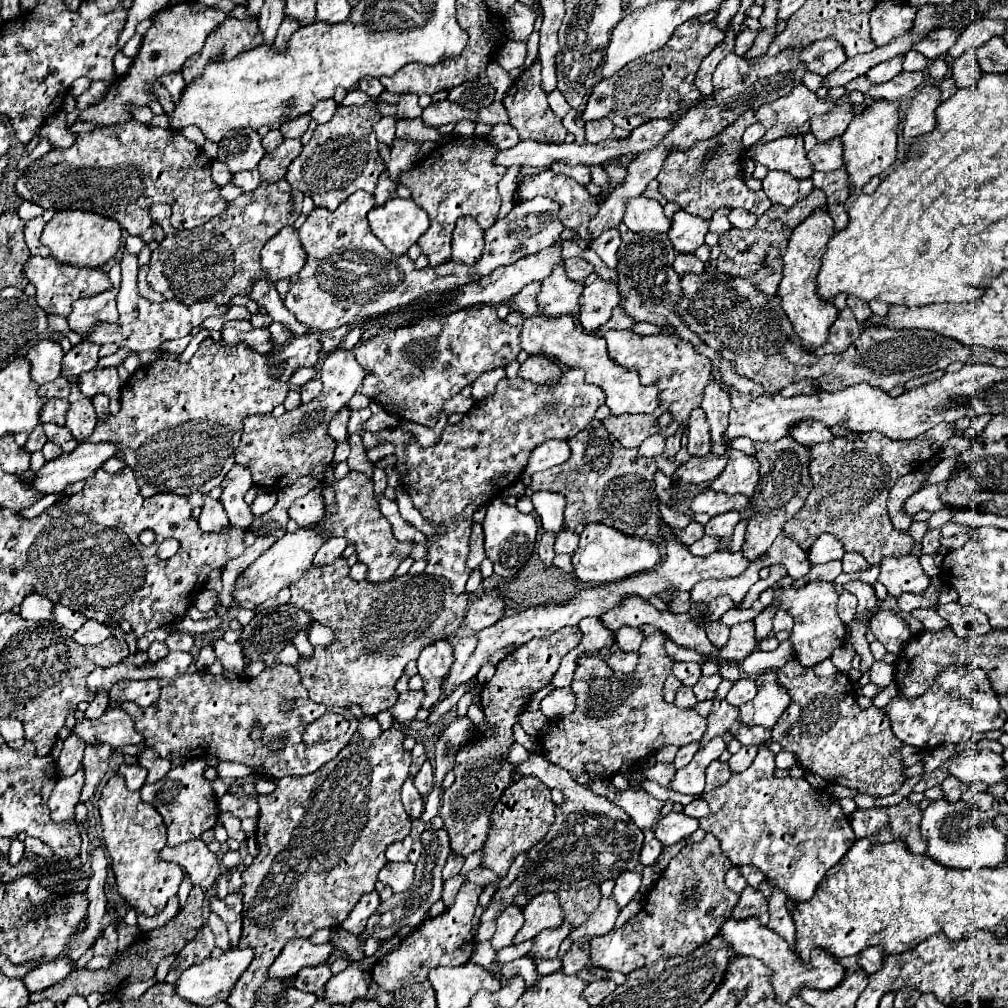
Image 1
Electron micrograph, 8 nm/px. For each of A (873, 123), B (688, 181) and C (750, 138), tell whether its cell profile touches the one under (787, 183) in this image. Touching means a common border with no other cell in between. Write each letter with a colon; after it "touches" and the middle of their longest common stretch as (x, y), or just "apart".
A: apart
B: touches (767, 196)
C: apart

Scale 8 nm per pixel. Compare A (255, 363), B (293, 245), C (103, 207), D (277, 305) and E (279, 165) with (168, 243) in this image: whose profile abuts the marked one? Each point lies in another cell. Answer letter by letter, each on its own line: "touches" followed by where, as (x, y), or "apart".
A: apart
B: touches (264, 245)
C: touches (201, 224)
D: touches (254, 285)
E: touches (273, 181)

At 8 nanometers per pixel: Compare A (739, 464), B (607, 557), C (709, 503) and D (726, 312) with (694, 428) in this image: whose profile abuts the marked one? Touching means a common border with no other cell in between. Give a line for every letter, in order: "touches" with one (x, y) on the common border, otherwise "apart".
A: apart
B: apart
C: apart
D: apart

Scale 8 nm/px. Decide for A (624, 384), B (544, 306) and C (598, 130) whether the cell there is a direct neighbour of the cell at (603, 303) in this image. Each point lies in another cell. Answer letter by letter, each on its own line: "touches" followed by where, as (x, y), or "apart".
A: touches (587, 331)
B: touches (579, 300)
C: apart

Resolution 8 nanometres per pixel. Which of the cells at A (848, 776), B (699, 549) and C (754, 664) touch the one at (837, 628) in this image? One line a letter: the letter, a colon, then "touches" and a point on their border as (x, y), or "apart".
A: touches (802, 664)
B: apart
C: touches (792, 647)

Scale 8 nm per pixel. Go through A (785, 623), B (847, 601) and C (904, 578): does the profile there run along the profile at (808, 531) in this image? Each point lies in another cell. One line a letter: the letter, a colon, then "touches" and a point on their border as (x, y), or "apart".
A: apart
B: apart
C: touches (893, 556)

